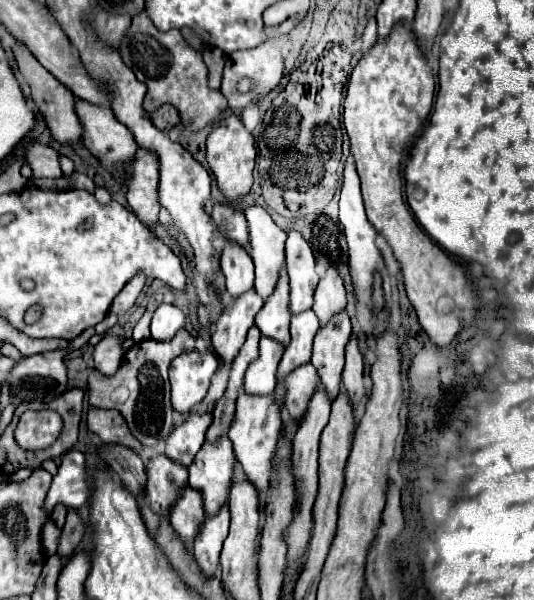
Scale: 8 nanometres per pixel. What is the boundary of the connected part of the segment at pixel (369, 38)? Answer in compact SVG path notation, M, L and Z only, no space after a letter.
M371 18L365 32L363 32L363 48L361 48L361 52L367 54L373 48L375 42L377 42L377 24L375 24L375 18Z

